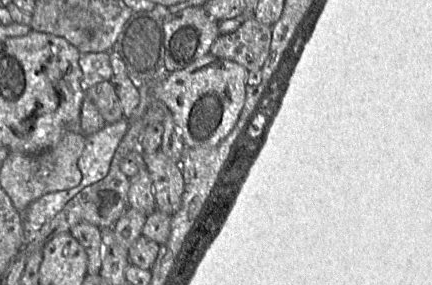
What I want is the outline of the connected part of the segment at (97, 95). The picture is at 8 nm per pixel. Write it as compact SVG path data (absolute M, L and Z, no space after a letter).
M104 81L90 87L86 96L94 103L107 125L114 124L123 118L122 106L115 86Z

